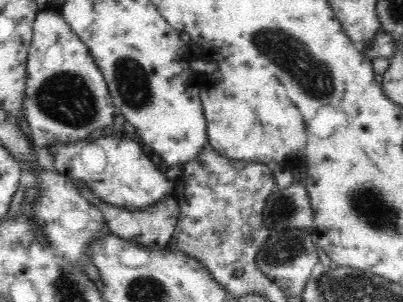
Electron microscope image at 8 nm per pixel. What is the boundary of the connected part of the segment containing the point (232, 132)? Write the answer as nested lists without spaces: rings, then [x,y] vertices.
[[[231,55],[217,64],[218,69],[214,77],[201,93],[203,113],[207,122],[207,139],[213,149],[231,160],[257,161],[264,164],[276,161],[281,164],[287,157],[293,156],[298,159],[298,163],[305,161],[309,130],[303,120],[303,114],[299,112],[297,104],[291,101],[284,85],[261,63],[247,65],[240,62],[239,57]]]

